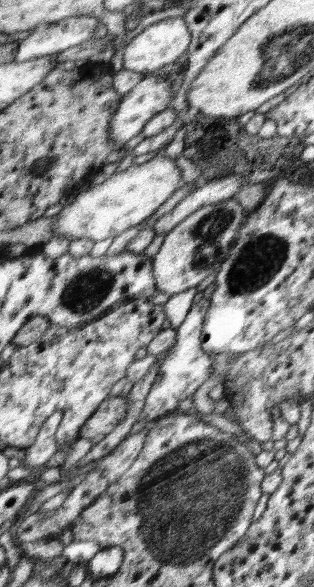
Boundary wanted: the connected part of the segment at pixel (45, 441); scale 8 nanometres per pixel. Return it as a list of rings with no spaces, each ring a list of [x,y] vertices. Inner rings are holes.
[[[60,411],[53,412],[49,416],[47,422],[41,427],[36,442],[31,447],[25,448],[25,458],[22,461],[22,465],[25,467],[43,466],[57,454],[59,445],[57,445],[56,441],[56,430],[61,419],[62,413]]]

